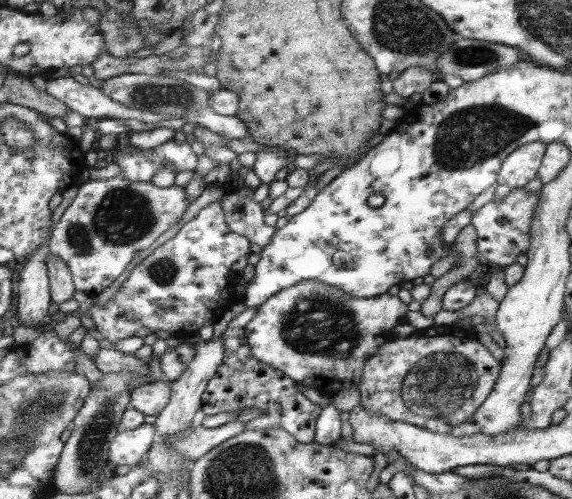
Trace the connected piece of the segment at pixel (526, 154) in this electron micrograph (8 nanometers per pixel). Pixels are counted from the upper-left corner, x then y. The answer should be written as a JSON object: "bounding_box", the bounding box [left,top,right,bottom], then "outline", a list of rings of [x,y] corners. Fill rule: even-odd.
{"bounding_box":[497,142,547,188],"outline":[[[533,142],[518,148],[500,166],[497,183],[512,188],[524,188],[531,179],[539,176],[547,145]]]}

